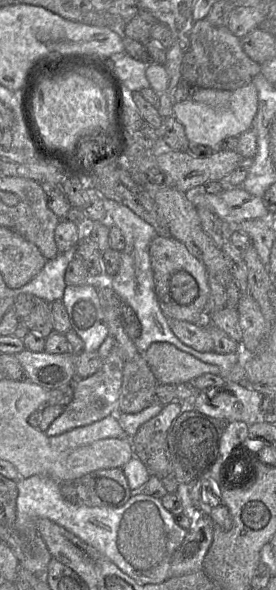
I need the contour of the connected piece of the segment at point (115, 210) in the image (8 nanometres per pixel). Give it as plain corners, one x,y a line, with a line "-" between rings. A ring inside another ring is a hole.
105,199
105,208
108,212
108,222
116,226
122,232
125,239
125,248
121,252
122,263
118,274
106,281
116,292
120,299
132,308
141,324
141,334
134,341
135,346
141,354
144,354
152,343
167,342
174,345
196,359
221,368
233,368
242,359
241,350
234,353
219,354
214,351
199,352
182,343
173,333
170,320
165,316
155,292
154,272
150,260
150,244
157,236
155,229
135,214
128,207
112,200

